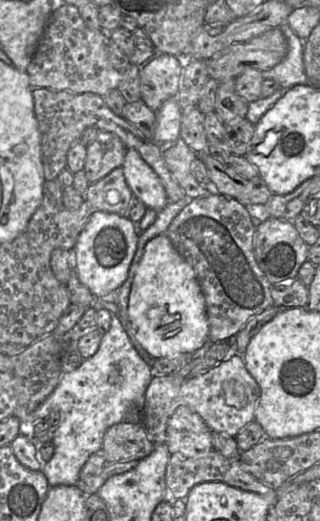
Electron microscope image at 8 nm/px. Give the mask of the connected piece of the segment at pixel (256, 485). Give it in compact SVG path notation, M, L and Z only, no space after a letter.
M215 449L206 455L194 458L181 458L179 455L172 455L167 464L165 478L168 496L172 500L185 499L194 486L209 481L220 481L242 490L265 495L265 497L277 497L277 491L244 470L238 458L227 458Z

